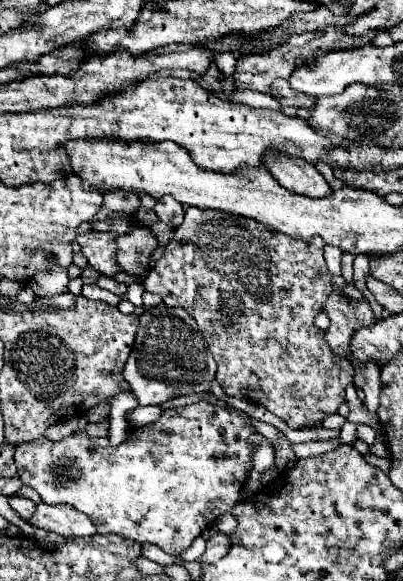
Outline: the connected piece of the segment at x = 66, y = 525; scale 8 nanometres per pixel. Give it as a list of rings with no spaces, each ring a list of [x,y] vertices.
[[[39,503],[27,523],[45,531],[59,533],[63,537],[93,537],[97,533],[89,517],[69,505]]]

